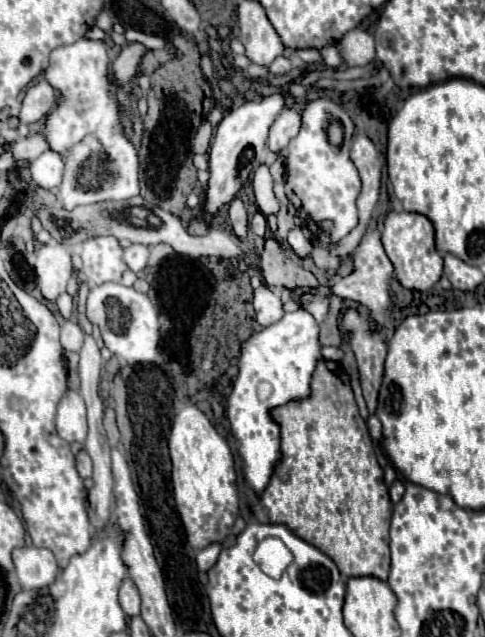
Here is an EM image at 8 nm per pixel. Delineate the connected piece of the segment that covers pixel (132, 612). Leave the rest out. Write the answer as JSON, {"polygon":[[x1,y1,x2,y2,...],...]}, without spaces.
{"polygon":[[126,578,120,588,120,606,130,618,140,614,140,594,130,578]]}

